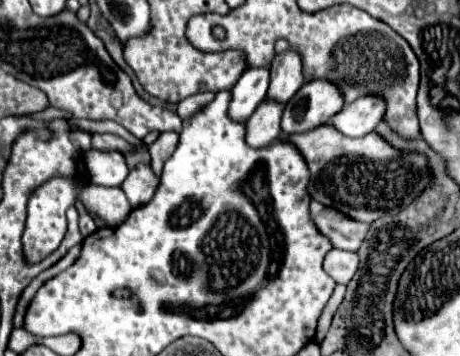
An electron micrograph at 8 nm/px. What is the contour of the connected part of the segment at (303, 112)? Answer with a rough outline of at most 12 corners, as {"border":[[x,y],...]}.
{"border":[[326,79],[306,81],[286,103],[282,131],[310,131],[344,107]]}

